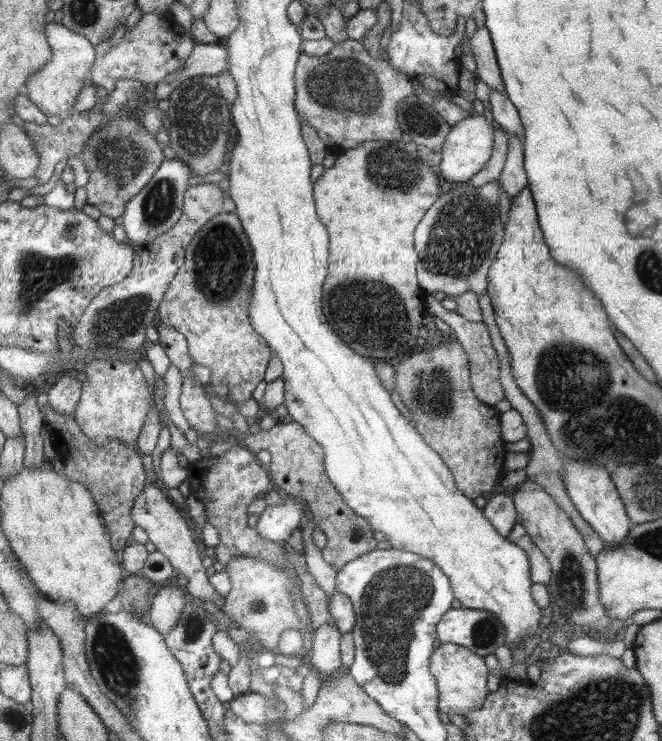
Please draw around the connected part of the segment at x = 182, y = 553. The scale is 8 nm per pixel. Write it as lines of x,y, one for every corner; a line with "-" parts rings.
145,481
144,490
140,491
133,503
131,516
133,522
146,532
149,542
155,546
156,551
163,554
169,564
177,570
177,576
184,578
186,584
183,588
185,588
187,596
200,603
209,600
220,611
224,612
225,598
221,598
212,587
212,583
207,582
207,576
205,576
206,568
201,566
197,544
193,542
193,534
187,528
187,522
183,518
179,518
179,512
175,510
175,506
165,498
165,494
159,488
155,488
153,482
147,483

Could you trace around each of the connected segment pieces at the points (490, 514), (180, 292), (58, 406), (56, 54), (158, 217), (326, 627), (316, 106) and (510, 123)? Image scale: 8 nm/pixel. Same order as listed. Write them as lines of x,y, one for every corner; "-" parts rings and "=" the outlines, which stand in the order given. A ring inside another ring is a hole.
499,494
486,497
486,503
481,510
500,535
506,537
516,524
516,509
509,496
=
234,213
217,214
196,233
184,252
184,265
164,292
159,311
160,322
179,331
187,340
189,357
193,364
201,364
210,370
209,385
214,395
232,404
251,397
251,390
263,380
265,366
269,362
268,344
253,330
249,318
249,300
253,284
252,248
=
65,374
48,391
48,405
61,415
74,414
81,390
81,382
71,374
=
49,19
47,34
49,46
52,46
52,56
43,69
39,69
29,77
25,92
47,116
61,115
61,118
64,118
73,112
75,97
79,93
79,88
83,87
83,78
87,70
93,66
95,52
92,43
85,38
85,35
69,30
62,23
54,23
=
167,159
161,162
148,184
131,198
125,206
124,214
119,218
126,235
126,241
131,246
146,244
167,233
180,218
184,194
189,190
187,180
192,176
188,166
179,159
=
323,624
312,634
312,646
305,657
305,663
323,677
335,674
339,662
339,632
334,624
=
343,39
327,54
312,56
303,53
297,58
295,78
295,98
293,106
301,117
301,124
313,127
318,139
325,145
326,150
338,157
346,150
355,148
365,141
399,141
403,131
397,123
396,107
401,100
413,94
412,80
408,75
393,70
383,59
372,58
362,45
362,41
=
489,89
486,105
490,108
495,125
499,125
503,130
519,137
521,144
523,144
524,128
521,126
519,112
511,104
507,95
497,89

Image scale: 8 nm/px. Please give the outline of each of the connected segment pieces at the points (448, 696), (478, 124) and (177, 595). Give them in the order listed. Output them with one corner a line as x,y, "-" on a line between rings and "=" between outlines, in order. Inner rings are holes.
451,642
440,644
433,649
429,657
429,666
432,670
432,678
436,680
436,688
440,694
440,712
453,713
464,716
473,710
478,710
484,705
485,682
487,682
487,666
480,655
473,654
463,646
457,646
=
479,99
472,102
471,114
463,120
457,121
450,127
449,132
445,135
441,152
441,159
438,163
438,174
450,185
452,182
465,183
469,181
481,168
492,153
493,136
492,128
487,124
483,116
485,104
=
167,586
163,590
157,590
148,611
152,626
161,633
161,636
167,635
167,632
177,625
184,604
185,598
177,588

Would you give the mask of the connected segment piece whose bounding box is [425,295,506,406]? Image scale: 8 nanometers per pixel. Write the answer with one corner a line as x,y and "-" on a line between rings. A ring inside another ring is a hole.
431,295
425,297
425,306
428,308
428,312
431,316
437,316
437,318
440,318
449,326
453,335
457,338
457,341
464,347
465,355
467,355
468,358
469,382
472,383
473,394
475,394
482,403
491,406
501,400
506,400
504,387
501,386
500,382
499,361
497,361
496,350
488,336
488,327
483,322
467,322
465,318
461,318
454,310
449,311
441,307
441,303

